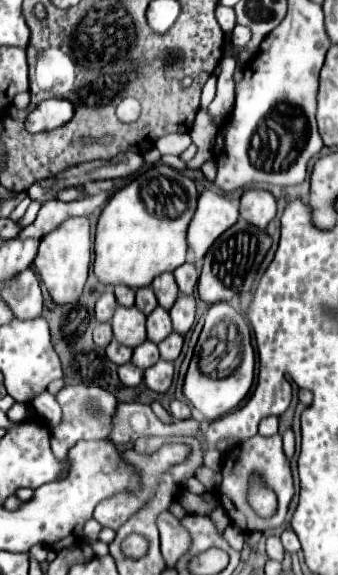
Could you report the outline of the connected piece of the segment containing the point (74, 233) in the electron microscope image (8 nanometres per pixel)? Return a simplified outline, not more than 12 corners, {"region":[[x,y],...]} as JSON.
{"region":[[88,217],[40,241],[36,273],[56,303],[78,301],[88,279]]}

